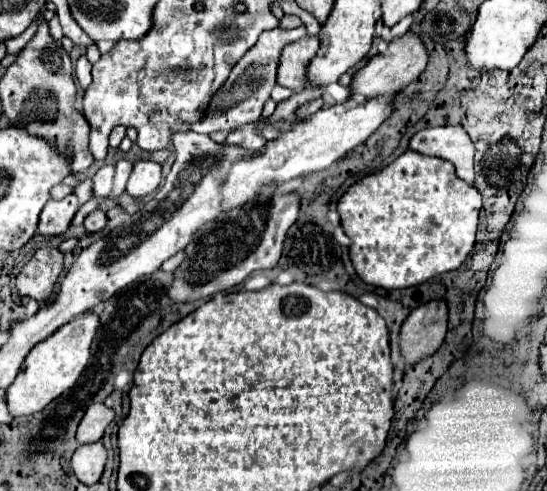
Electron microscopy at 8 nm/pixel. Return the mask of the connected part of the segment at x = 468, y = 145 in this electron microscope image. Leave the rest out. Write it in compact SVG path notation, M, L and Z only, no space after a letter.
M460 125L422 129L412 137L410 149L450 161L462 181L474 183L474 143Z

